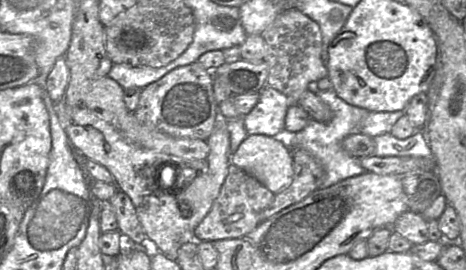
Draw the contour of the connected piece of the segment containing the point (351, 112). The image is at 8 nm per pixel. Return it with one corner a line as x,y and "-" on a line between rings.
327,76
317,81
314,89
318,97
331,108
332,119
323,123
309,117
309,121
303,130
292,134
292,136
294,147
305,149
321,164
324,175
320,188
325,188
365,172
360,159
349,155
342,147
342,142
349,135
361,134
362,122
370,112
350,105
338,97

